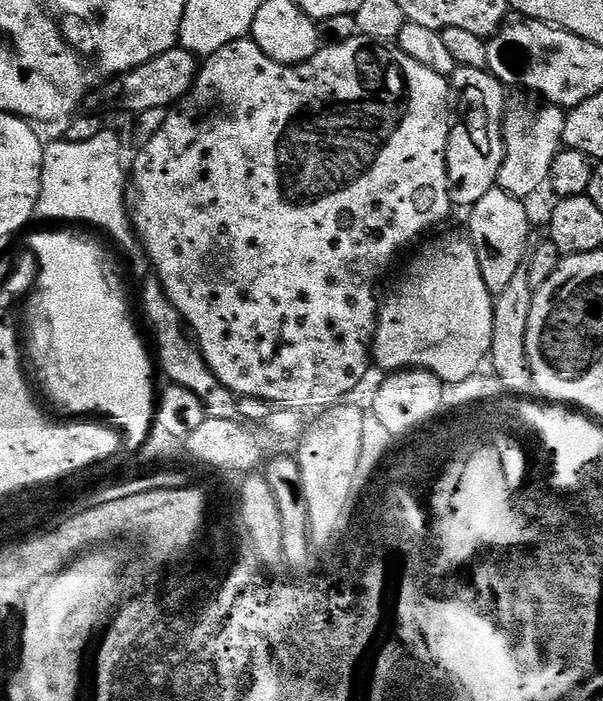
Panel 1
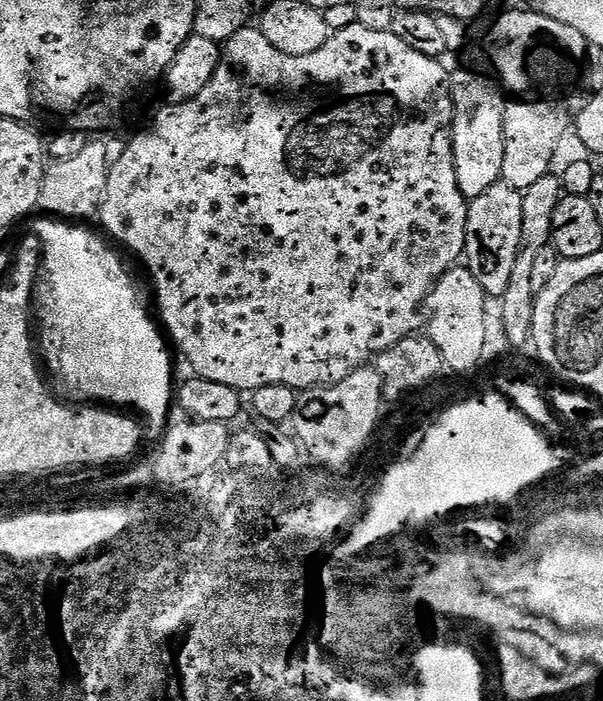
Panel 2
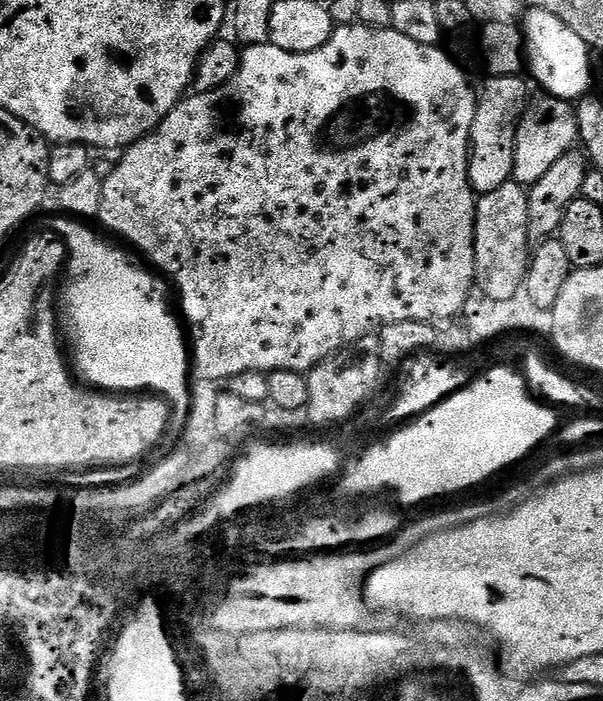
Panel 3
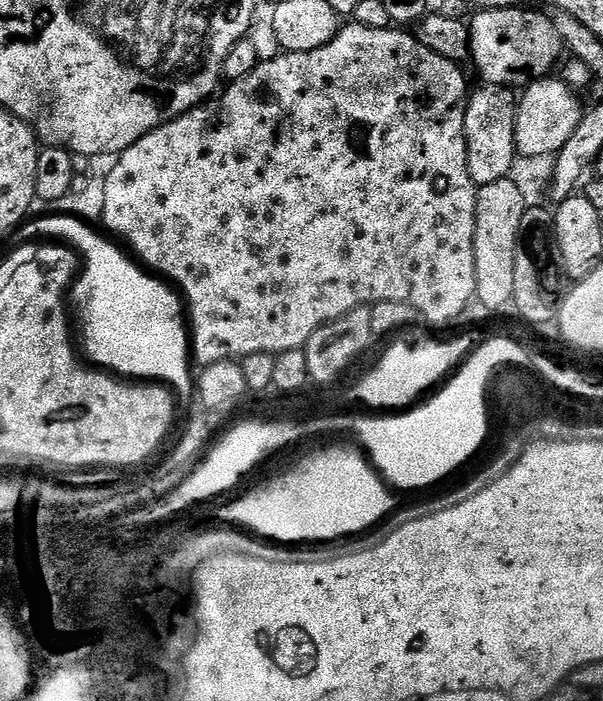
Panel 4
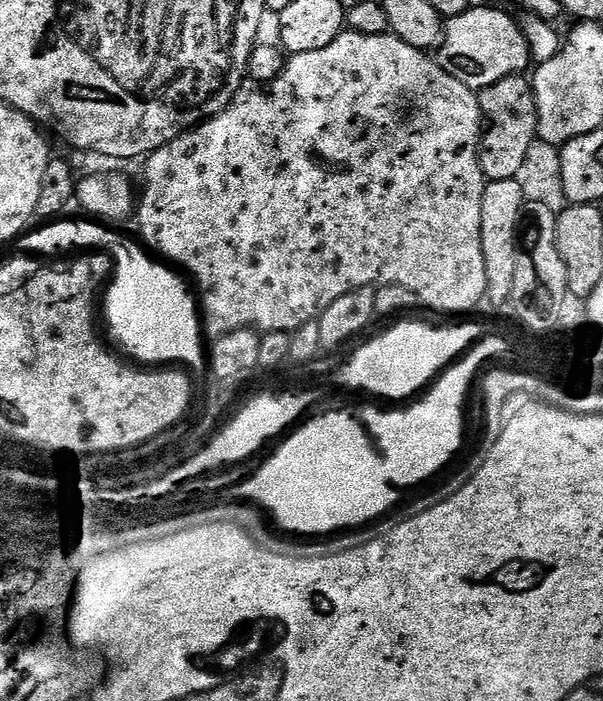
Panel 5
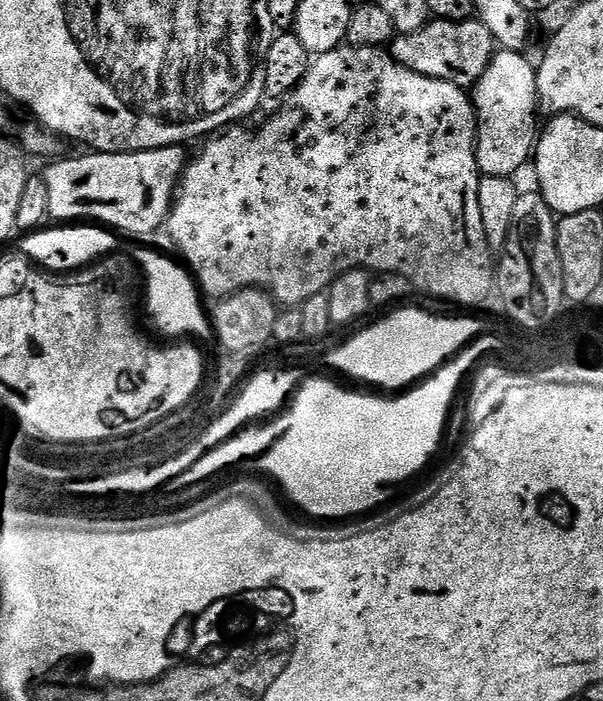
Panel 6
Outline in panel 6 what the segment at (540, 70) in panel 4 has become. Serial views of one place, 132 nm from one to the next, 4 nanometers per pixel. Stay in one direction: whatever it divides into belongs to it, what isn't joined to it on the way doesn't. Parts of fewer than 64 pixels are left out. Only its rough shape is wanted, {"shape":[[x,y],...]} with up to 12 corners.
{"shape":[[480,20],[397,35],[402,66],[468,90],[498,45]]}

